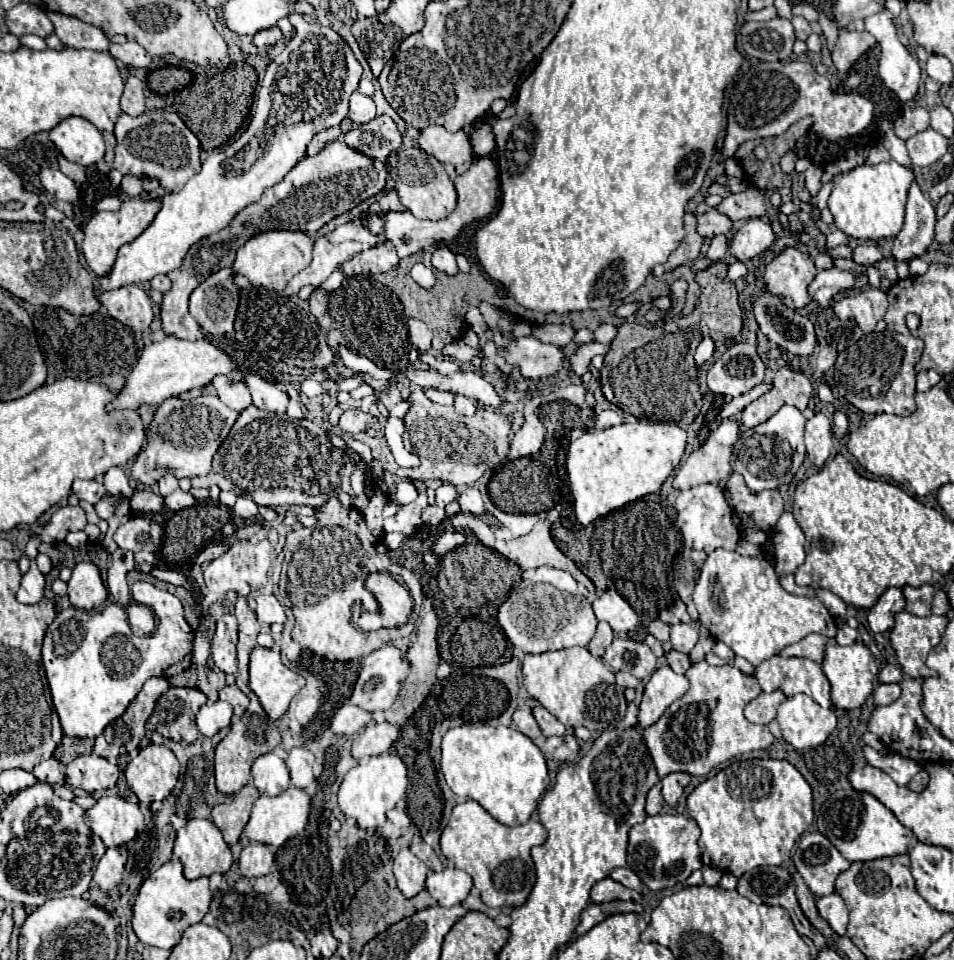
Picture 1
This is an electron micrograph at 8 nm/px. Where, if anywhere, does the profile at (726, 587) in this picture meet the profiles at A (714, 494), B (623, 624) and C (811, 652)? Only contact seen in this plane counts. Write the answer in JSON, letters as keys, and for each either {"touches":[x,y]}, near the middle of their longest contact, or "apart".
{"A":{"touches":[722,548]},"B":"apart","C":{"touches":[804,637]}}

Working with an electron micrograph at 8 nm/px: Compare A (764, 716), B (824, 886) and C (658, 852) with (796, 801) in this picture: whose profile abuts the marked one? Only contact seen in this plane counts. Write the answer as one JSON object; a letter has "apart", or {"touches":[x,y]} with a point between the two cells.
{"A":"apart","B":{"touches":[794,844]},"C":{"touches":[698,837]}}

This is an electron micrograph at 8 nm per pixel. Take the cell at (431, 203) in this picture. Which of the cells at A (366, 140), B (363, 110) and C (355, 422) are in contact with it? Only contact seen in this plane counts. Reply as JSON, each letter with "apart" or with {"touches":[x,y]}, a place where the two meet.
{"A":{"touches":[396,150]},"B":"apart","C":"apart"}

